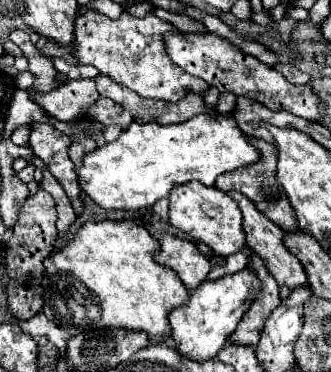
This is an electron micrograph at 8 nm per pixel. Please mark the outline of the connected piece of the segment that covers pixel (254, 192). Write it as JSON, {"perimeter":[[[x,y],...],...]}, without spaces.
{"perimeter":[[[248,138],[248,142],[260,152],[260,158],[254,162],[254,164],[248,164],[244,168],[238,168],[238,170],[232,170],[228,174],[222,174],[216,178],[216,188],[218,190],[236,190],[236,192],[242,192],[246,198],[250,198],[256,208],[266,214],[272,222],[276,222],[280,228],[288,230],[288,228],[296,228],[296,216],[292,212],[292,206],[288,204],[288,198],[284,196],[284,190],[280,188],[280,184],[276,184],[276,146],[270,144],[270,142],[264,142],[264,140],[258,140],[258,138]]]}

